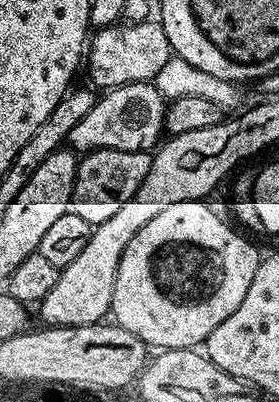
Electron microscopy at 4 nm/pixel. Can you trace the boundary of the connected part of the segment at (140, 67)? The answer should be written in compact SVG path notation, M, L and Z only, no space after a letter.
M151 19L135 25L119 23L97 30L89 38L88 65L89 61L89 84L105 91L128 83L153 82L161 78L162 72L171 64L172 50L164 27L157 20Z

